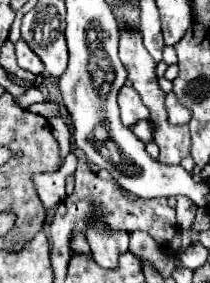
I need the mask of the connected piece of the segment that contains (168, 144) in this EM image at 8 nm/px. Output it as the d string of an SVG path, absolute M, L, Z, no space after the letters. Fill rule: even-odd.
M156 115L156 133L154 143L160 147L158 161L164 165L180 165L180 161L190 155L190 131L188 125L170 125L166 115Z

